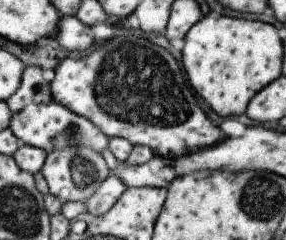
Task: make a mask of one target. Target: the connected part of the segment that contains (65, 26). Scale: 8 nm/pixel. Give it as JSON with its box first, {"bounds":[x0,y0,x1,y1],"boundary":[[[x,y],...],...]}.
{"bounds":[52,16,94,51],"boundary":[[[62,16],[52,39],[64,49],[86,51],[94,43],[94,36],[90,28],[91,26],[84,25],[76,16]]]}

